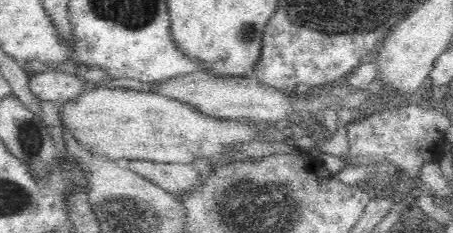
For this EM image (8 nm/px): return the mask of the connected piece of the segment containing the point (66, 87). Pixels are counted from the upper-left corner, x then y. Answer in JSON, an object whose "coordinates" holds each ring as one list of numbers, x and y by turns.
{"coordinates":[[54,70,35,74,29,78,28,83,30,83,32,95,36,95,44,102,54,104,61,110,68,102,71,102,70,100,74,100,91,87,78,75]]}

